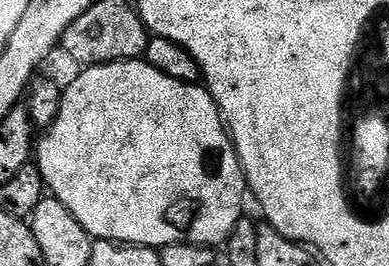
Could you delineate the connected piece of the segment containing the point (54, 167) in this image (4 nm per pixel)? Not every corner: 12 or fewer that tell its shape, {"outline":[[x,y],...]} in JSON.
{"outline":[[82,69],[35,164],[94,240],[217,248],[247,199],[204,85]]}

